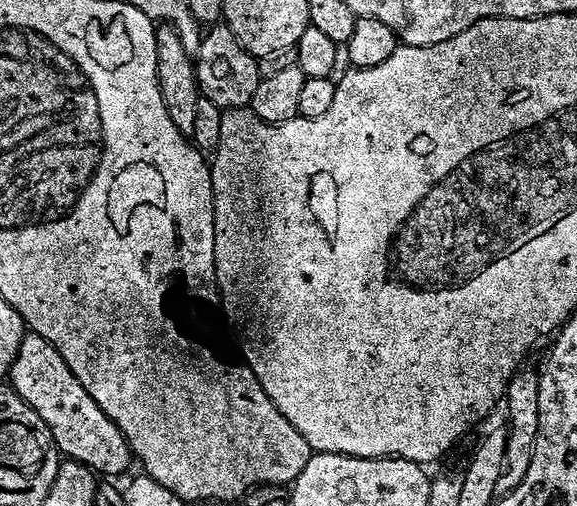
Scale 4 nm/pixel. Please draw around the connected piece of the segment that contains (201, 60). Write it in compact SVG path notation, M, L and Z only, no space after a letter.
M214 23L204 30L201 46L195 54L197 87L200 96L211 99L221 110L240 109L248 106L261 76L257 58L248 53L235 39L235 35L223 23Z

